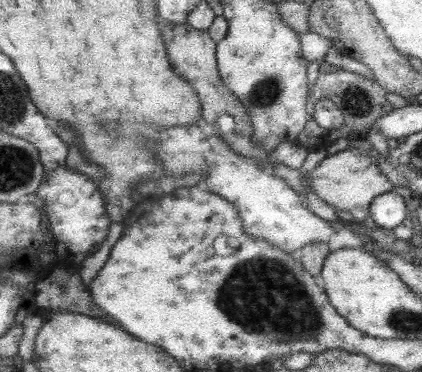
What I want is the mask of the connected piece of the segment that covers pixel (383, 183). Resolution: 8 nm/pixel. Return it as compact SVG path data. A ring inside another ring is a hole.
M357 148L323 157L321 162L306 174L303 184L309 185L329 208L336 210L337 214L360 223L369 216L371 201L380 194L393 190L390 179L379 170L376 160Z

